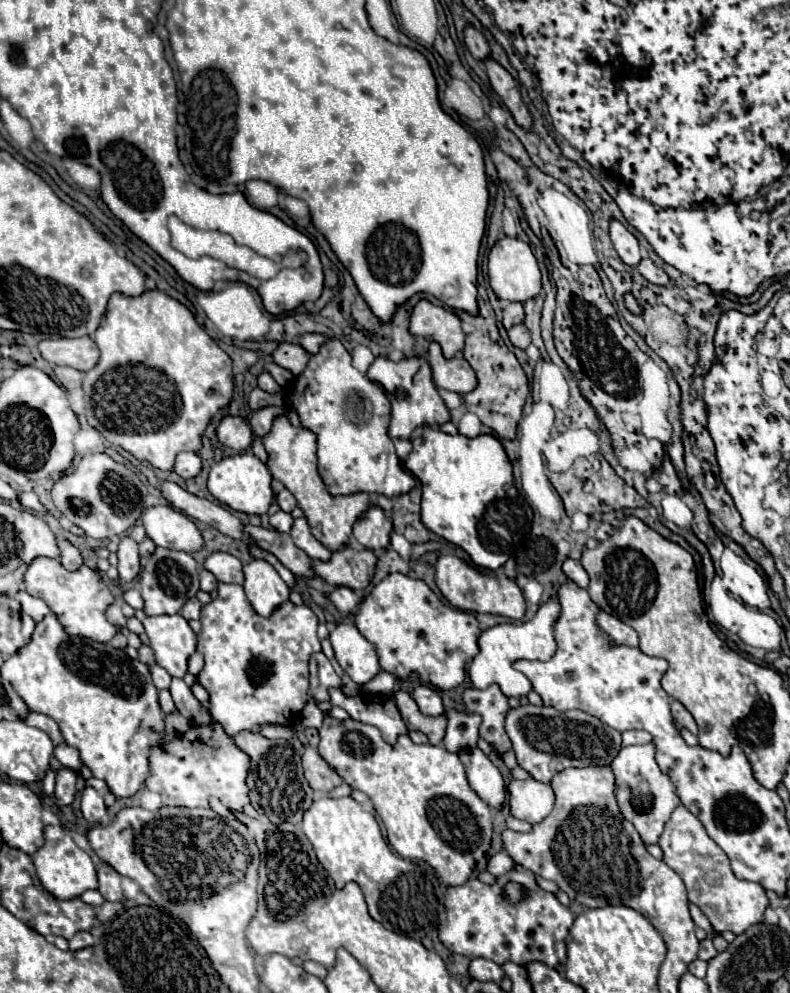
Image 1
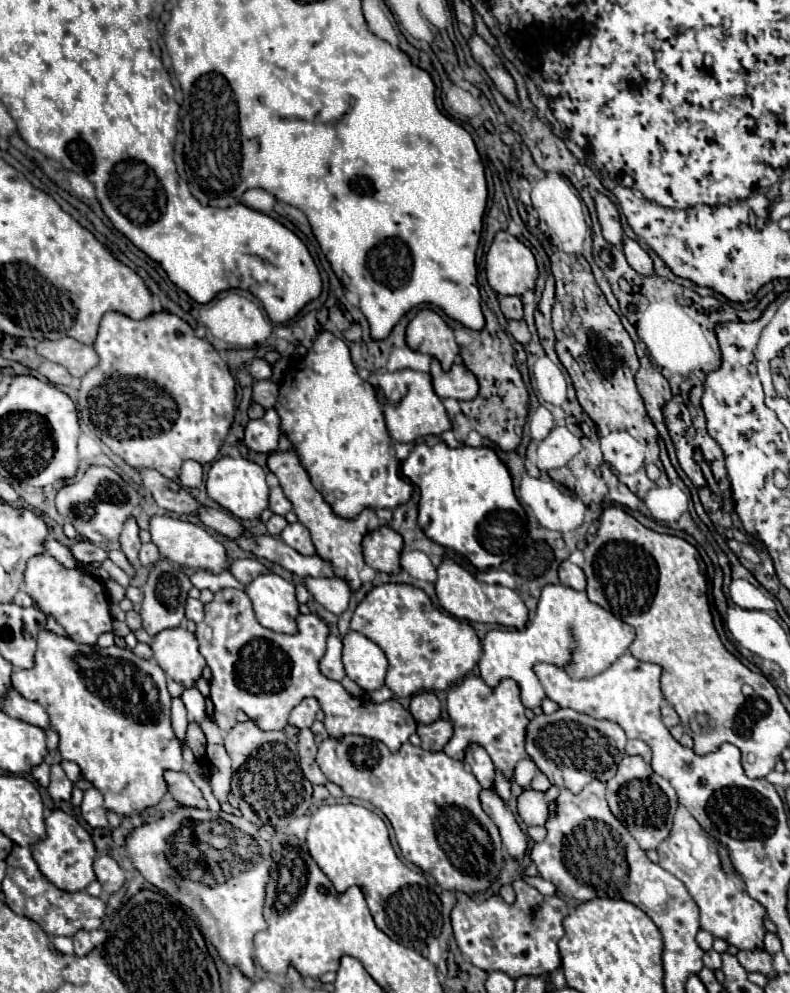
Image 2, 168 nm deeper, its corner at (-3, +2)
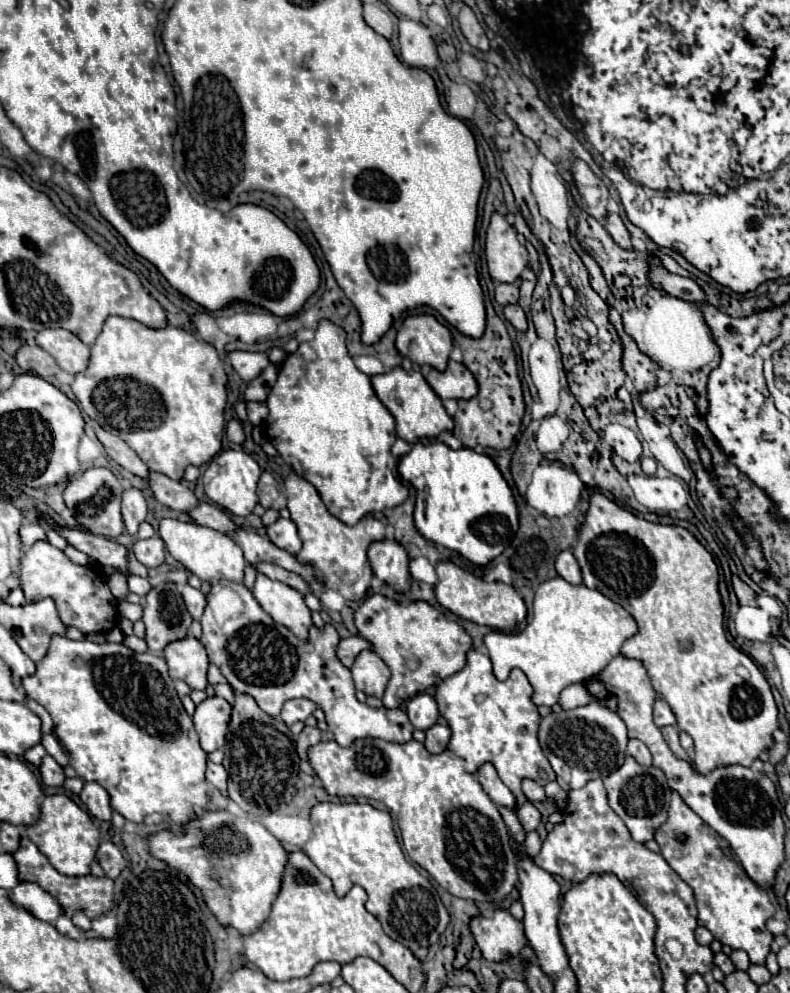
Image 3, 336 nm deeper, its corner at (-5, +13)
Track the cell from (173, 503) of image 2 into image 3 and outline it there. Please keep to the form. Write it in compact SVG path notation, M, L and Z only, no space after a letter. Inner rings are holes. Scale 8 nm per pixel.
M100 426L96 428L96 436L98 436L98 440L104 444L108 456L110 456L112 460L116 460L122 468L130 470L132 474L136 474L136 476L140 476L140 478L144 478L144 480L150 478L150 466L148 466L124 440L120 440L118 436L112 436L110 432L102 430Z

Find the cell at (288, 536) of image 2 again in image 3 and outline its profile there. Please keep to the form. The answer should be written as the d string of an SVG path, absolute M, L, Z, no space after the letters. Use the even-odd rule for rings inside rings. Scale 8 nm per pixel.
M278 518L278 522L274 522L272 526L268 526L268 538L284 548L284 550L290 550L290 552L298 552L302 548L302 540L298 536L298 528L292 520L284 520L284 518Z

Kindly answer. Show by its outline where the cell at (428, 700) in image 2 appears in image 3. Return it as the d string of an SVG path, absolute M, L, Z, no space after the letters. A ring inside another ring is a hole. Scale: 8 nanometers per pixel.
M420 692L408 700L406 714L408 714L410 722L414 724L414 728L428 730L430 726L434 726L438 722L438 716L440 716L438 714L438 702L432 694Z

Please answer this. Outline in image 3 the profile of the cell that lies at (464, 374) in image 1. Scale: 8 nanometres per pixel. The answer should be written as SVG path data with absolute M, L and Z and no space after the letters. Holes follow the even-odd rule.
M450 360L448 368L444 372L432 368L426 376L432 390L444 400L444 398L456 398L456 400L468 400L474 394L478 394L478 384L474 374L460 362Z

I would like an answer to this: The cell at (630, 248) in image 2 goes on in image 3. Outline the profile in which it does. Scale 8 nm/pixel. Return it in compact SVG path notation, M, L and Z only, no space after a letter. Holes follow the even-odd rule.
M608 212L608 218L606 218L606 230L610 232L610 236L614 238L614 242L618 246L622 246L624 250L632 250L632 240L630 240L630 232L628 228L624 226L622 218L618 214L612 214Z

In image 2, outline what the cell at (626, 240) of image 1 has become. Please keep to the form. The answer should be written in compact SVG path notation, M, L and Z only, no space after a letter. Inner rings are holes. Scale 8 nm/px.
M596 193L594 195L594 203L596 203L596 213L598 213L598 221L602 225L602 235L606 241L610 241L612 245L620 247L622 245L622 227L620 227L620 219L618 219L618 209L614 207L614 203L602 195L602 193Z

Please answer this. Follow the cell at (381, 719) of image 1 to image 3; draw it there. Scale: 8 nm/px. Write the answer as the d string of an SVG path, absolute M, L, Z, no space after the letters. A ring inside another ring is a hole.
M220 580L210 588L208 606L200 622L200 642L208 658L220 668L236 692L252 696L266 714L278 716L282 704L290 698L310 698L326 714L330 726L326 736L340 746L350 746L356 738L366 736L396 744L404 744L412 738L412 722L402 708L372 708L366 702L358 702L352 674L336 658L340 636L330 622L326 622L324 628L312 624L310 636L300 640L286 626L276 624L244 584L230 580Z

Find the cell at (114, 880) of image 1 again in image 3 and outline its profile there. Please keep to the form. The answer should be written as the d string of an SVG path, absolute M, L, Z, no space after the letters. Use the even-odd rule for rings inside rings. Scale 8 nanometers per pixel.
M102 842L100 844L96 860L100 862L104 874L112 880L116 880L120 876L120 872L126 868L126 860L124 860L122 852L112 842Z

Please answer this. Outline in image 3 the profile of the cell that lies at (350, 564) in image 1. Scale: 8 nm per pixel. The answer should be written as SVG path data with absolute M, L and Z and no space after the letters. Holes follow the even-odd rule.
M208 502L200 504L198 508L190 510L188 514L192 516L194 522L198 522L198 524L202 524L202 526L208 526L208 528L212 528L212 530L218 530L218 532L222 532L222 534L228 534L228 536L232 536L232 538L234 538L234 534L240 530L240 526L236 526L236 524L232 522L232 518L230 518L222 508L214 506L214 504L208 504Z

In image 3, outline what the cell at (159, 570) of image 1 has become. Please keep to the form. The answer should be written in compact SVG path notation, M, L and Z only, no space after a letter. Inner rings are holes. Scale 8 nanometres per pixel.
M162 580L146 594L142 616L146 624L144 640L148 642L148 650L156 654L164 650L166 642L186 636L192 624L192 616L178 588L180 586L170 580Z

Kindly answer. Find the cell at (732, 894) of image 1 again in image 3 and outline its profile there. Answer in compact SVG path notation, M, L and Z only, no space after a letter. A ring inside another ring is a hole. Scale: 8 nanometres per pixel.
M672 792L668 820L656 830L654 840L658 842L664 860L694 890L698 924L708 928L722 944L746 950L752 964L764 964L772 942L766 922L774 916L774 906L768 892L760 890L746 876L730 844L722 840L708 824L704 824L702 818L684 804L678 792Z

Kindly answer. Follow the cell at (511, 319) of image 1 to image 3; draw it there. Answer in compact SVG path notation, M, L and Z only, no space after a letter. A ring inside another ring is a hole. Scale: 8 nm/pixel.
M498 284L496 286L496 302L502 306L518 302L518 284Z

